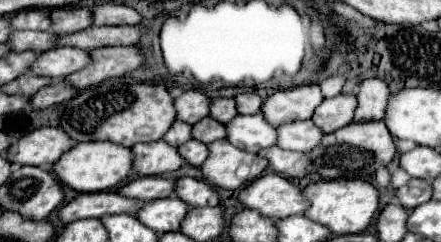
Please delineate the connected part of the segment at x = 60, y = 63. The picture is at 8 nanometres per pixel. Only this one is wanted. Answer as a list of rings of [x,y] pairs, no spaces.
[[[56,47],[56,49],[44,51],[34,61],[30,71],[36,75],[52,77],[52,79],[62,79],[72,75],[74,71],[80,71],[86,65],[90,65],[88,51],[82,51],[76,47]]]

